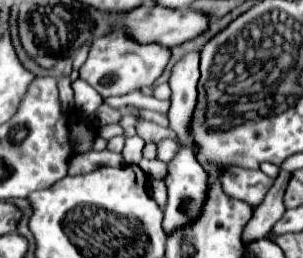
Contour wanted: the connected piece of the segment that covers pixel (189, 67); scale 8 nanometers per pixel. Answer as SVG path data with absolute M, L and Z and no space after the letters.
M189 51L171 69L169 127L177 133L177 141L191 149L193 143L189 137L189 125L197 103L197 81L199 81L199 51Z

